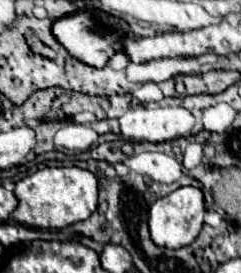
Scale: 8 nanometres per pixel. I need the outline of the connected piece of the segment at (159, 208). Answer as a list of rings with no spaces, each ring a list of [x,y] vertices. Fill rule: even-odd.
[[[178,187],[176,191],[172,191],[170,195],[158,199],[152,207],[150,207],[150,217],[148,217],[148,225],[150,225],[150,235],[152,241],[158,247],[166,247],[166,249],[180,249],[186,247],[188,243],[192,243],[202,225],[204,225],[204,195],[200,189],[196,187]]]

